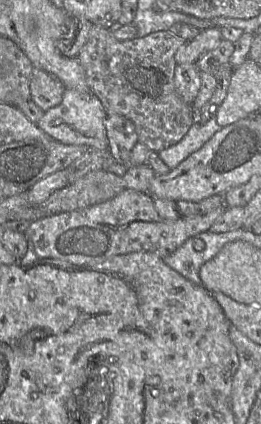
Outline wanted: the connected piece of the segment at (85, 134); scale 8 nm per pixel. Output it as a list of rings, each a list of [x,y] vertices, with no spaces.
[[[65,89],[62,102],[44,112],[37,126],[51,138],[67,145],[84,145],[87,148],[108,150],[108,139],[105,128],[107,113],[93,93]]]

